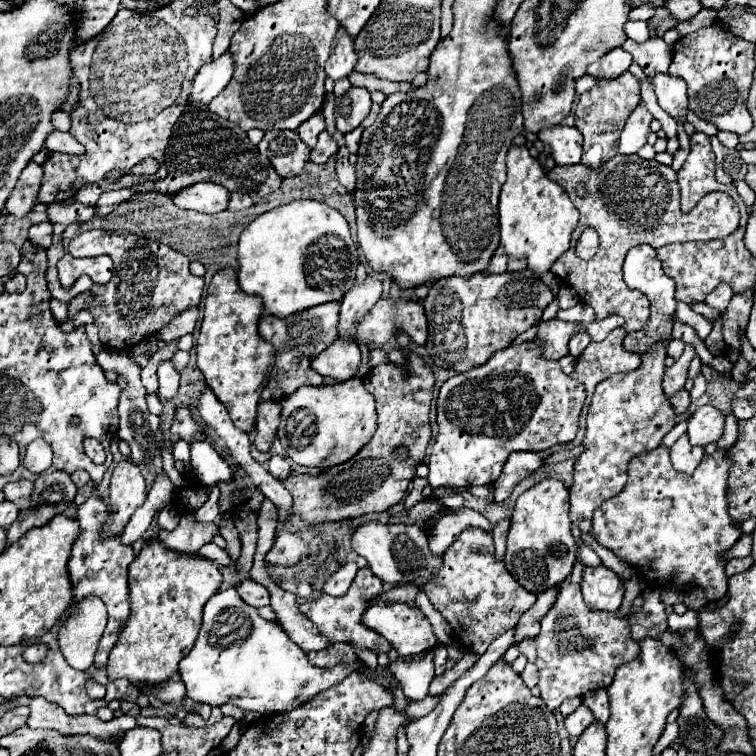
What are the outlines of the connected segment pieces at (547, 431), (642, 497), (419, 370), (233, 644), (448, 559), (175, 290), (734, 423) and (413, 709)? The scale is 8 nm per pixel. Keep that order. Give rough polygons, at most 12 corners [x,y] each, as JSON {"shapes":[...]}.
{"shapes":[[[510,345],[442,383],[430,487],[576,437],[584,385]],[[632,459],[592,535],[658,587],[728,591],[728,461]],[[408,355],[362,377],[378,429],[356,457],[282,479],[318,525],[404,497],[430,441],[434,375]],[[236,585],[180,661],[190,699],[276,715],[358,665],[320,669]],[[464,529],[424,591],[454,641],[482,655],[536,595]],[[102,229],[68,243],[114,275],[70,301],[126,351],[200,303],[188,257]],[[734,413],[726,415],[722,439],[718,449],[728,449],[738,435],[738,419]],[[426,695],[410,701],[406,721],[428,715],[440,701],[440,695]]]}

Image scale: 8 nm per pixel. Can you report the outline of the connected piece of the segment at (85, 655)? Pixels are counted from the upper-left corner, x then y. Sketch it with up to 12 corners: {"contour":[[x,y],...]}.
{"contour":[[82,599],[60,627],[74,669],[94,661],[106,607]]}

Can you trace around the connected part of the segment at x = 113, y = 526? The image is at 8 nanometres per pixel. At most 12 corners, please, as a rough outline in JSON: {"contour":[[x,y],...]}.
{"contour":[[120,461],[110,481],[110,521],[122,533],[144,503],[146,485],[132,461]]}

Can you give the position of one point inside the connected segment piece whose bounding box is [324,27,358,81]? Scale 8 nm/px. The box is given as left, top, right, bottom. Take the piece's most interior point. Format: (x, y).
(340, 64)

